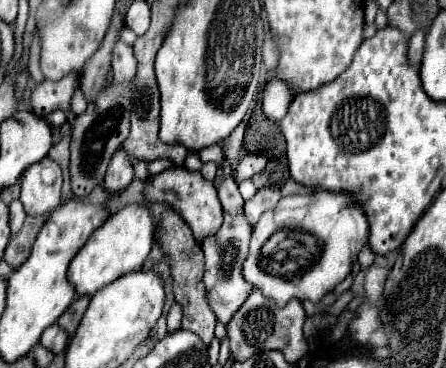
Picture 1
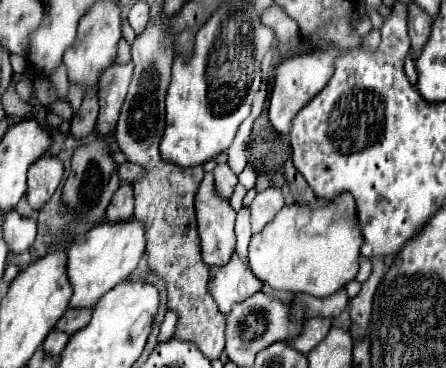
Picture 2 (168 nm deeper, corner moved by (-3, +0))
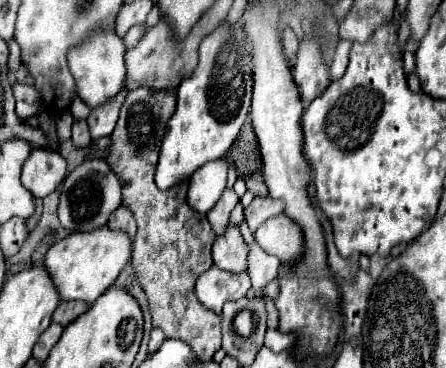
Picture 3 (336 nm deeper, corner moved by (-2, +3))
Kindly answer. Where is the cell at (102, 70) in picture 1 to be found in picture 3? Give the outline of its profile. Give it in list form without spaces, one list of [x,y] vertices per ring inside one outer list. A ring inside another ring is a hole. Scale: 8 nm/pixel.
[[[77,120],[73,124],[73,146],[75,148],[89,148],[91,144],[91,136],[89,136],[89,128],[85,120]]]

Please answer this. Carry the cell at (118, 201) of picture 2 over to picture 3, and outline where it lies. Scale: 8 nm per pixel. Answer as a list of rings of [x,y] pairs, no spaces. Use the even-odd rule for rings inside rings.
[[[117,208],[113,214],[111,214],[111,220],[107,224],[111,230],[121,230],[125,232],[131,240],[135,240],[135,232],[137,232],[137,226],[135,226],[135,218],[133,214],[127,210],[127,208]]]

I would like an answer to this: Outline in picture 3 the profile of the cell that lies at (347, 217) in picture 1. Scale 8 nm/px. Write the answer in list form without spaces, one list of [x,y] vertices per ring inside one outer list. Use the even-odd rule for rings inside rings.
[[[279,214],[257,228],[255,240],[267,254],[277,256],[281,264],[289,264],[289,262],[299,262],[299,258],[303,256],[301,234],[303,232],[299,230],[299,226],[295,226],[295,222]]]

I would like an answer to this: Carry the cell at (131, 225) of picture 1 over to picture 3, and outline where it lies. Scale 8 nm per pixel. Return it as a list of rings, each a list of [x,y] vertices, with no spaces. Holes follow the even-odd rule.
[[[107,226],[91,232],[75,232],[49,248],[43,268],[55,282],[61,300],[83,300],[93,304],[129,262],[131,248],[131,240],[127,240],[123,232],[111,232]]]

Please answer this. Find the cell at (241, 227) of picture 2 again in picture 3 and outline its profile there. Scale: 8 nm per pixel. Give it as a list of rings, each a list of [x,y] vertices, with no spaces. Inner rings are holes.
[[[251,244],[251,250],[249,250],[249,276],[251,276],[253,290],[255,290],[257,298],[265,298],[263,290],[277,276],[279,266],[281,264],[275,256],[263,252],[263,248],[259,248],[257,244]]]

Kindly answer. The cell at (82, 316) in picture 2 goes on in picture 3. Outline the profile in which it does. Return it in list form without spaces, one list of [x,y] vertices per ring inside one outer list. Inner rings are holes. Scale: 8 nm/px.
[[[61,300],[59,306],[57,306],[57,310],[55,310],[55,314],[53,314],[53,322],[67,326],[67,324],[71,324],[75,318],[79,318],[83,312],[87,312],[87,308],[89,308],[89,306],[83,304],[81,300],[75,300],[75,302],[65,302],[65,300]]]

